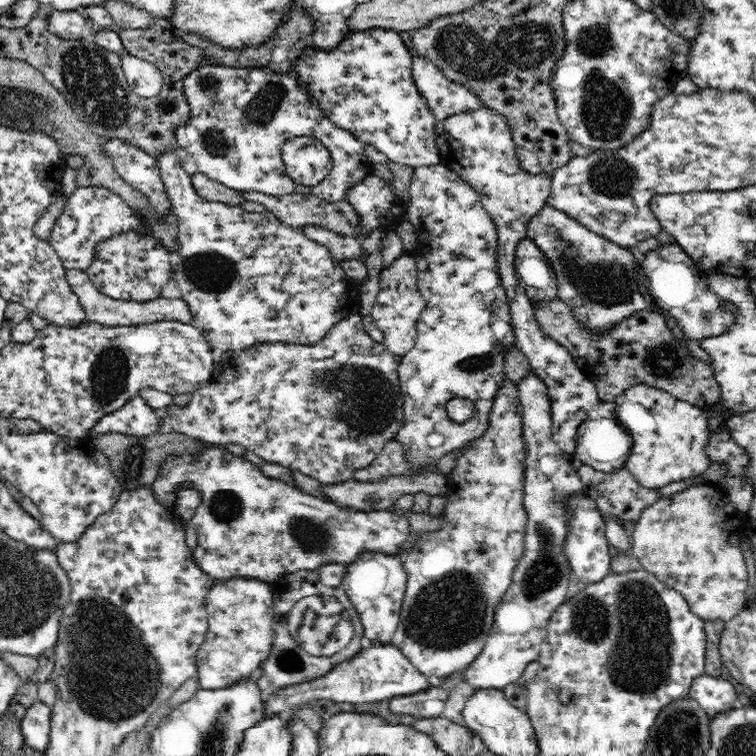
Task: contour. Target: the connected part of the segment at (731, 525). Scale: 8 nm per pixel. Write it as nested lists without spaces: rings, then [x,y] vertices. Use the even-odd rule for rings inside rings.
[[[711,484],[692,485],[671,496],[661,496],[637,519],[631,551],[642,568],[660,583],[675,589],[702,620],[730,620],[751,604],[746,556],[734,539],[736,513],[727,492]]]

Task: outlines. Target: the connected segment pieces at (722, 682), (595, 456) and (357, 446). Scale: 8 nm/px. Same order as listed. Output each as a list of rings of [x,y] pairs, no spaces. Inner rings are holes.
[[[706,672],[696,677],[691,684],[689,696],[694,699],[711,718],[716,712],[730,710],[732,704],[736,702],[738,694],[734,686],[722,677],[714,677]]]
[[[601,401],[587,412],[588,418],[579,426],[577,447],[574,452],[578,463],[584,463],[597,471],[611,474],[612,471],[625,467],[632,448],[632,436],[627,428],[616,420],[616,407],[613,403]]]
[[[353,315],[346,320],[335,324],[326,336],[312,346],[288,343],[260,343],[258,346],[250,347],[248,350],[240,351],[234,359],[229,362],[222,372],[213,376],[202,388],[191,393],[191,400],[184,406],[172,404],[159,413],[166,430],[174,430],[177,433],[200,439],[206,443],[213,444],[242,444],[247,450],[251,450],[266,462],[281,463],[290,470],[299,470],[319,480],[323,484],[343,483],[350,480],[358,469],[369,467],[372,461],[382,452],[387,442],[394,440],[399,428],[404,424],[403,396],[399,385],[397,368],[399,359],[393,355],[384,343],[375,342],[364,331],[362,316]]]

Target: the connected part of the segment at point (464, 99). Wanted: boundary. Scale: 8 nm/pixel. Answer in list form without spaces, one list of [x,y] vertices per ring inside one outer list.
[[[419,55],[414,57],[411,74],[417,89],[438,121],[454,114],[486,108],[478,96],[464,85],[450,81],[431,60]]]

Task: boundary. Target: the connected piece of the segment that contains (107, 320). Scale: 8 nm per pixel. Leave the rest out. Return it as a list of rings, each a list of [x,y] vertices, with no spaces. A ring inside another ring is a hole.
[[[72,268],[72,270],[66,269],[65,275],[74,294],[80,301],[81,307],[85,310],[85,321],[92,321],[93,323],[98,323],[106,327],[159,323],[164,320],[180,321],[184,324],[192,324],[193,322],[193,315],[192,312],[189,312],[188,303],[182,298],[168,299],[160,297],[145,303],[137,303],[129,300],[114,300],[101,293],[88,278],[85,271],[76,270],[76,268]]]

